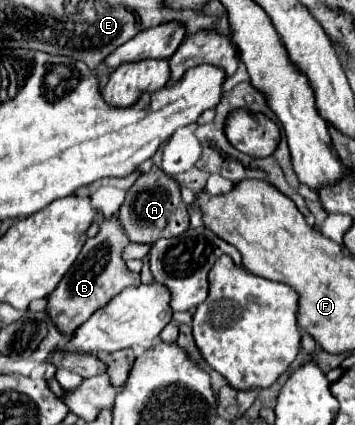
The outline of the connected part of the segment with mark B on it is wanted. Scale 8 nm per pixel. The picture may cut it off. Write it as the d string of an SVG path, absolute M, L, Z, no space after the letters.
M101 215L99 233L93 239L87 239L71 271L67 271L67 275L63 277L63 283L59 283L59 287L47 297L47 315L65 337L71 337L75 329L89 319L91 313L107 305L121 289L141 283L139 273L131 273L121 259L121 251L127 245L129 239L127 235L123 235L123 227L119 227L119 221L103 219Z

